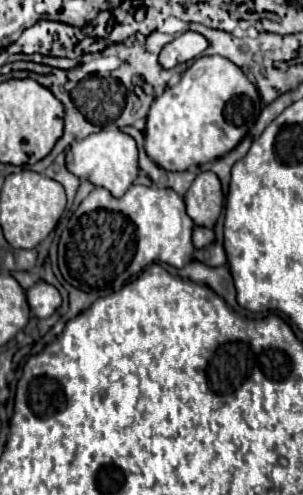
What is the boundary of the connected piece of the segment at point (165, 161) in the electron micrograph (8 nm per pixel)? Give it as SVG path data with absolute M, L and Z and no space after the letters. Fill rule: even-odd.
M202 56L198 58L180 78L176 86L168 86L160 98L154 100L148 122L144 128L144 148L146 154L164 170L172 172L184 172L190 166L200 166L206 162L212 162L226 152L230 152L250 130L256 116L260 114L262 98L256 90L256 86L248 80L248 76L232 64L228 58L222 56Z

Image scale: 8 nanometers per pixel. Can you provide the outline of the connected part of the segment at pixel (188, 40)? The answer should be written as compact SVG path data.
M184 32L178 38L174 38L170 44L166 44L160 52L160 64L164 68L174 68L176 64L188 62L204 52L208 46L206 38L198 32Z

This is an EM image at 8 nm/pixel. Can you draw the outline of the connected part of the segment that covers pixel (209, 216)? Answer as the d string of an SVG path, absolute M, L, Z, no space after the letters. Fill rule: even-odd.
M200 172L186 192L186 212L198 224L212 228L222 212L222 184L214 172Z

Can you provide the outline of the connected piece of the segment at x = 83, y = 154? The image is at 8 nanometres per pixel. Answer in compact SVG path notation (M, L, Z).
M114 126L94 132L66 152L66 168L78 178L88 178L92 184L110 190L110 194L122 196L139 175L137 144L130 134Z

